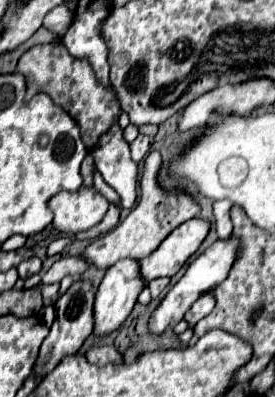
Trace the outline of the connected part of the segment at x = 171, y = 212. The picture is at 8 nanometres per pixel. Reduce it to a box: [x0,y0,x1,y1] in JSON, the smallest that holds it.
[83,148,199,270]

